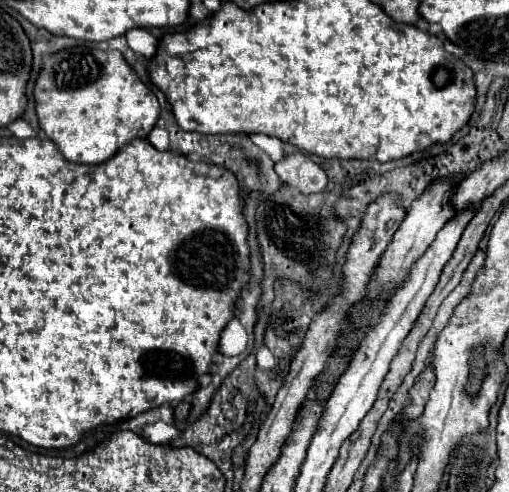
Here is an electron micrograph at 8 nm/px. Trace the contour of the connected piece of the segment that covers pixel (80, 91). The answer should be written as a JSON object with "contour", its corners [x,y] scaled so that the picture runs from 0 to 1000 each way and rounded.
{"contour":[[[169,91],[122,100],[110,112],[98,112],[90,124],[83,124],[79,148],[67,169],[67,213],[79,262],[94,274],[94,283],[110,291],[126,323],[161,335],[204,331],[251,287],[267,278],[283,283],[314,238],[314,213],[306,193],[267,157],[267,148],[244,124],[240,108],[200,104]]]}

